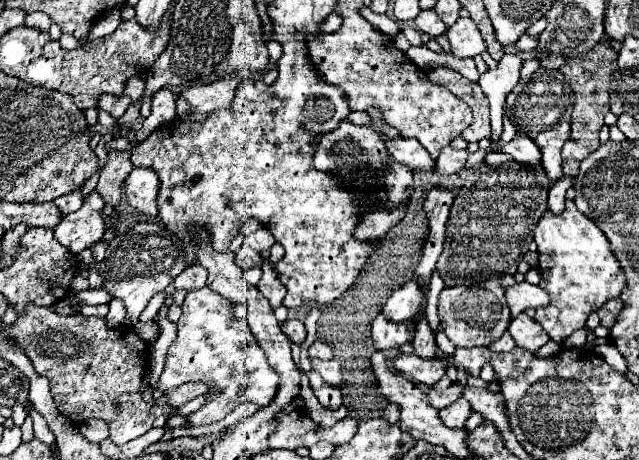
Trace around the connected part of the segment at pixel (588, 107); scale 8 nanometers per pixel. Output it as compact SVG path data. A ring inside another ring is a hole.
M599 43L593 51L589 51L585 57L571 59L561 67L561 73L567 75L567 83L573 89L575 95L575 107L573 107L573 119L571 119L571 137L563 145L561 157L563 157L563 173L569 177L575 177L579 171L579 163L599 147L599 129L603 127L603 117L609 111L609 77L617 69L615 65L617 51L607 43Z

